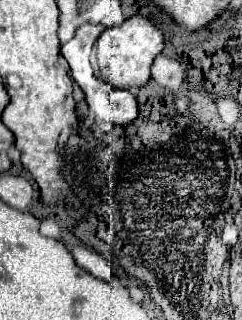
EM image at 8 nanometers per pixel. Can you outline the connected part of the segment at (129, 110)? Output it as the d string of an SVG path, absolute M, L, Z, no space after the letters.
M90 22L80 24L80 26L76 28L74 38L62 46L62 56L68 60L76 84L84 90L84 94L86 94L86 104L88 104L90 112L92 112L96 118L106 120L106 122L112 122L112 124L130 124L130 122L138 116L136 98L130 94L130 90L114 88L110 82L102 80L100 74L98 74L96 38L102 34L102 30L104 30L102 24L90 24Z

